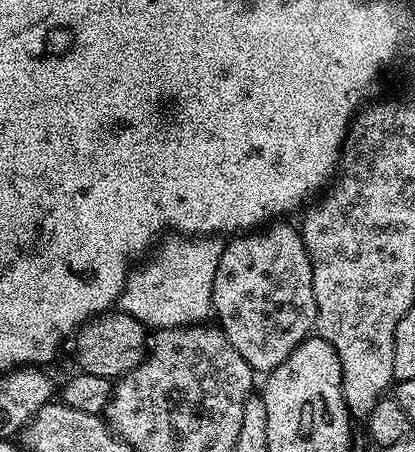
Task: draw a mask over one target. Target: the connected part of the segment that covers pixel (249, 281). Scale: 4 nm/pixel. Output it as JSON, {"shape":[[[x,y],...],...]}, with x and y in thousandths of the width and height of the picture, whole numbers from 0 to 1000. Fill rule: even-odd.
{"shape":[[[682,487],[670,496],[653,496],[631,513],[605,513],[593,522],[566,522],[540,542],[533,558],[533,584],[523,584],[523,611],[513,611],[513,655],[508,657],[508,684],[516,701],[523,706],[523,719],[537,732],[537,741],[552,752],[552,761],[561,761],[561,770],[571,770],[571,779],[581,779],[590,805],[600,805],[605,816],[627,830],[641,832],[653,821],[665,819],[677,805],[687,805],[687,796],[696,796],[696,788],[740,750],[740,746],[759,730],[759,710],[764,708],[764,664],[754,655],[754,593],[749,591],[749,569],[730,538],[728,515],[718,507],[711,509],[699,500],[699,489]]]}

